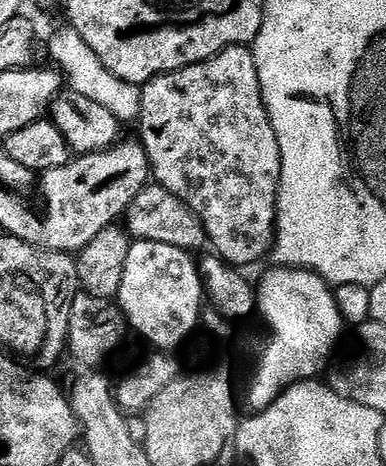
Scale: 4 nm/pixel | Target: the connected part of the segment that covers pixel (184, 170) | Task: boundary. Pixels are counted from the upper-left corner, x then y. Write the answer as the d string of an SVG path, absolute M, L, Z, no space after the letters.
M249 47L226 48L211 60L153 76L141 85L142 136L153 179L185 202L206 227L208 244L239 270L271 255L278 227L278 191L282 177L280 142L270 121Z

